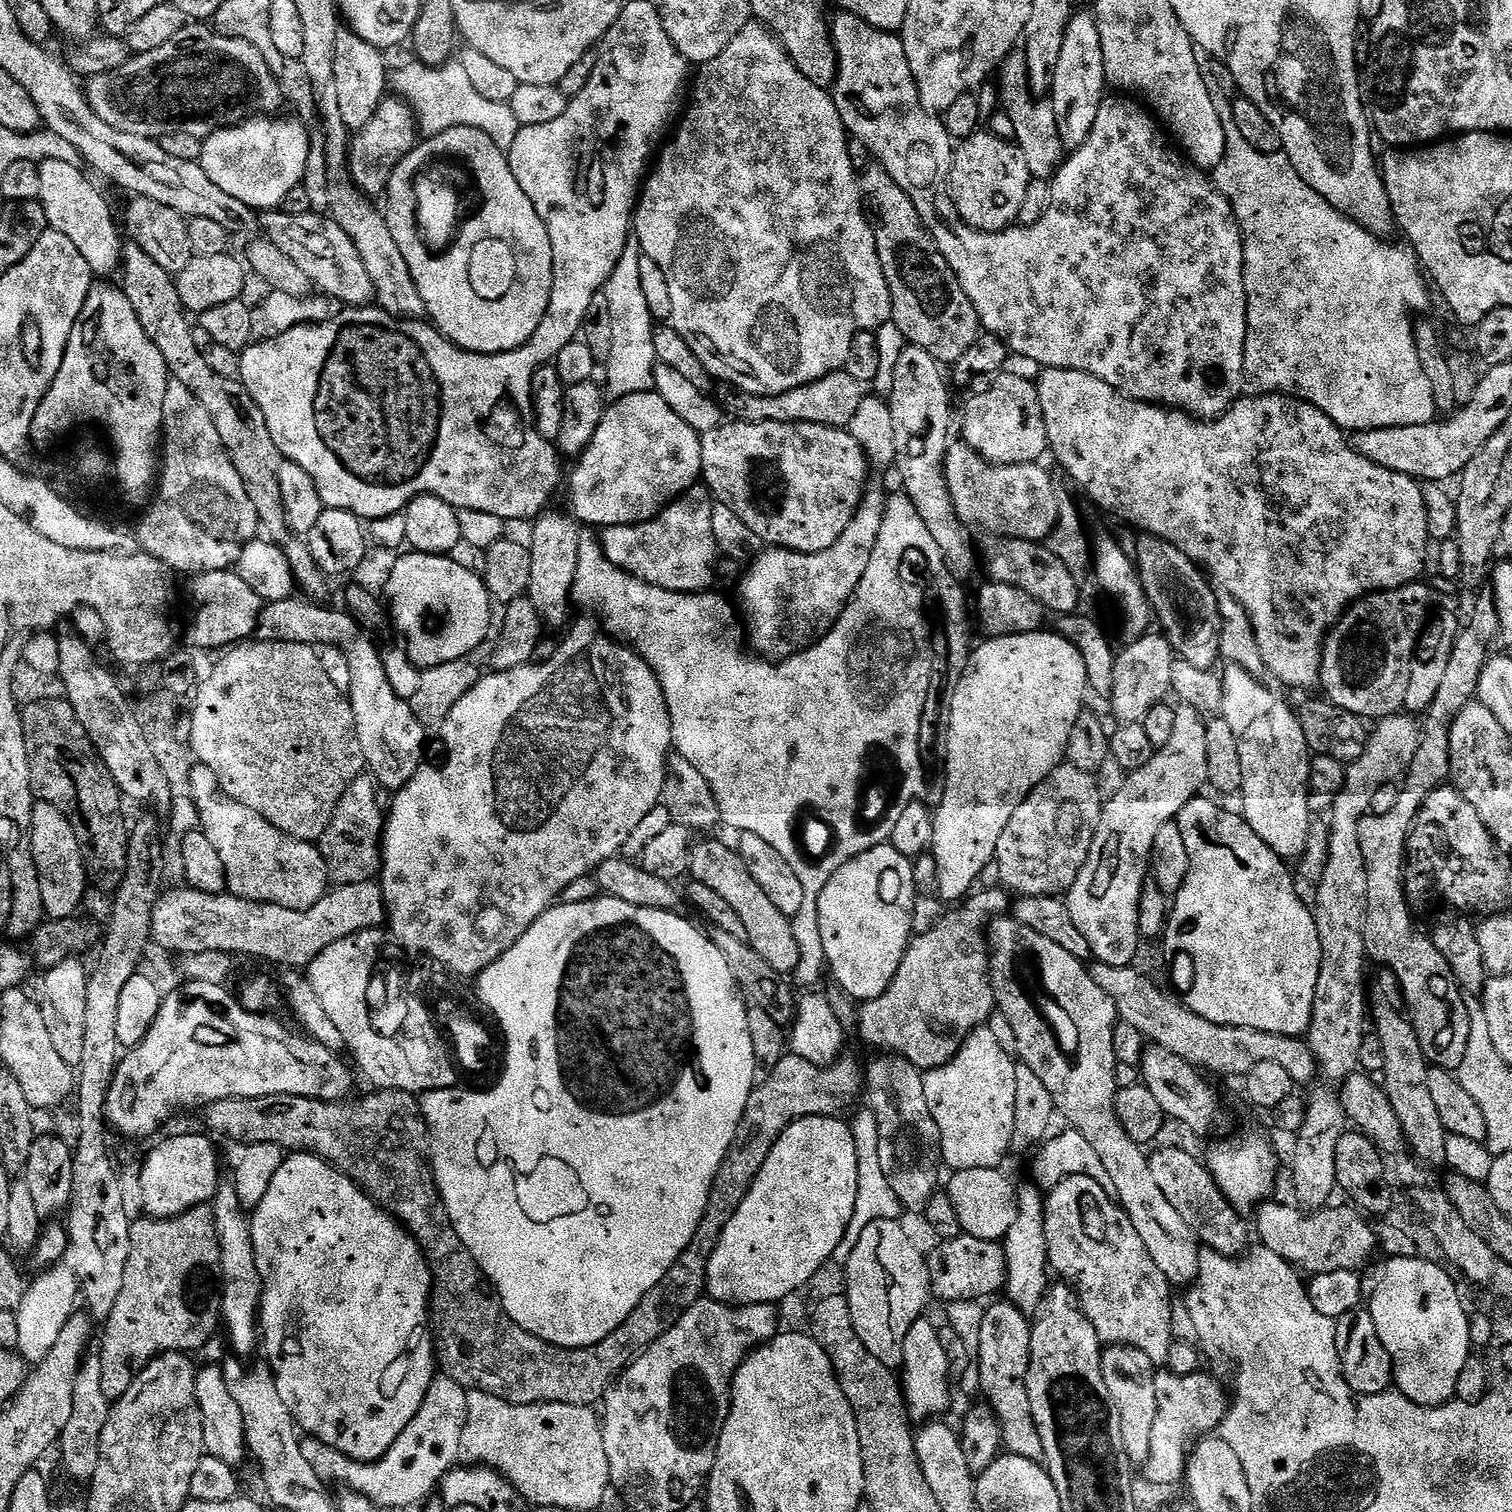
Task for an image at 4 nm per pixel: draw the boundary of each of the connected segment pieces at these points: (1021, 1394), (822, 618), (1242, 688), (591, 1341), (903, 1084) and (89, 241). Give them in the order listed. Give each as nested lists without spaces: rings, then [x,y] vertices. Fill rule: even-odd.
[[[1011,1302],[989,1303],[982,1318],[982,1342],[978,1361],[978,1388],[1000,1424],[1000,1443],[1013,1456],[1043,1461],[1042,1434],[1034,1422],[1028,1397],[1028,1367],[1032,1324],[1029,1317]]]
[[[875,486],[869,487],[854,518],[850,518],[850,526],[842,530],[842,538],[838,538],[834,546],[821,552],[792,552],[789,548],[768,546],[747,565],[748,573],[740,580],[738,604],[747,622],[751,649],[757,655],[773,662],[790,658],[795,652],[803,652],[811,647],[840,621],[844,608],[852,601],[852,595],[862,582],[862,574],[866,574],[866,566],[870,566],[870,554],[874,554],[874,546],[880,542],[885,503],[886,492]]]
[[[1228,664],[1223,669],[1220,681],[1222,682],[1222,706],[1219,715],[1234,730],[1234,738],[1238,742],[1238,758],[1242,758],[1242,786],[1239,795],[1244,796],[1242,815],[1244,821],[1278,854],[1285,862],[1295,861],[1306,850],[1306,838],[1310,834],[1314,823],[1314,813],[1308,804],[1310,795],[1310,781],[1312,779],[1313,757],[1310,755],[1306,737],[1299,725],[1299,718],[1282,697],[1271,692],[1260,681],[1259,675],[1248,672],[1237,664]]]
[[[603,894],[590,902],[557,903],[549,908],[546,914],[542,914],[542,918],[538,918],[538,922],[534,922],[534,926],[530,926],[530,930],[526,930],[526,934],[522,934],[522,938],[518,938],[518,942],[514,942],[514,946],[510,946],[510,950],[506,950],[506,954],[502,954],[502,958],[498,958],[498,962],[486,966],[486,970],[482,970],[475,981],[475,984],[477,983],[476,988],[480,991],[478,999],[481,1005],[486,1006],[488,1011],[498,1018],[500,1029],[504,1031],[506,1055],[503,1073],[499,1077],[498,1083],[489,1087],[492,1088],[489,1092],[463,1092],[463,1087],[457,1086],[437,1092],[426,1092],[422,1096],[422,1111],[424,1120],[428,1123],[428,1135],[430,1137],[432,1176],[440,1185],[440,1197],[450,1214],[450,1222],[454,1226],[454,1230],[458,1230],[458,1238],[462,1238],[466,1250],[470,1250],[470,1254],[476,1259],[476,1267],[480,1269],[485,1281],[494,1289],[501,1306],[506,1310],[506,1314],[510,1314],[510,1318],[514,1322],[518,1322],[518,1326],[522,1326],[522,1330],[550,1342],[554,1346],[589,1348],[602,1342],[602,1338],[614,1334],[614,1330],[618,1330],[618,1326],[622,1326],[622,1322],[626,1322],[626,1318],[630,1318],[630,1314],[634,1314],[634,1310],[640,1305],[642,1298],[646,1298],[646,1294],[650,1290],[654,1290],[654,1286],[658,1286],[658,1282],[662,1282],[662,1278],[670,1270],[670,1266],[674,1266],[674,1262],[682,1254],[682,1250],[686,1250],[686,1246],[690,1246],[690,1242],[706,1214],[706,1206],[710,1198],[710,1190],[714,1186],[714,1178],[718,1174],[722,1162],[728,1157],[728,1151],[738,1134],[738,1126],[742,1122],[742,1114],[746,1110],[746,1102],[758,1083],[758,1075],[756,1076],[758,1065],[754,1054],[754,1043],[751,1041],[750,1026],[747,1025],[749,1005],[736,984],[734,974],[730,974],[730,966],[726,966],[726,958],[722,958],[722,950],[718,950],[718,946],[714,946],[714,942],[710,942],[707,934],[703,931],[699,932],[686,917],[680,915],[679,911],[667,912],[666,910],[650,910],[649,908],[630,906],[630,902],[622,902],[618,898]]]
[[[884,1054],[879,1058],[870,1061],[868,1068],[866,1064],[867,1107],[878,1122],[878,1162],[882,1162],[890,1190],[898,1194],[901,1209],[919,1213],[938,1191],[936,1183],[942,1173],[938,1122],[926,1106],[924,1072],[903,1056]]]
[[[42,160],[38,165],[39,201],[42,210],[46,210],[49,229],[66,234],[66,238],[74,242],[78,254],[86,258],[86,266],[90,266],[93,277],[112,278],[108,276],[115,272],[117,275],[122,268],[122,232],[112,221],[112,208],[107,198],[84,177],[85,169],[80,164]]]

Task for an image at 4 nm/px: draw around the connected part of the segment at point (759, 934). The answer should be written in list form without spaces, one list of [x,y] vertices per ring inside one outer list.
[[[704,840],[700,845],[691,849],[688,857],[688,871],[692,880],[702,882],[702,886],[710,886],[710,890],[718,890],[722,899],[731,906],[734,914],[746,926],[746,943],[774,970],[781,974],[795,973],[800,954],[798,941],[794,938],[792,921],[789,916],[782,914],[774,902],[762,891],[762,886],[754,882],[750,870],[746,870],[746,862],[742,862],[739,851],[720,840]]]

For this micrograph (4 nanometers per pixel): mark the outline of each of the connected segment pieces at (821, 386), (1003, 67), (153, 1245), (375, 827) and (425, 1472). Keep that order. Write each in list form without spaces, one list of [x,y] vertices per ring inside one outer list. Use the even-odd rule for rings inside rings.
[[[843,370],[832,372],[828,376],[777,396],[755,396],[726,383],[721,383],[719,388],[718,400],[723,411],[742,424],[786,422],[787,424],[821,424],[843,429],[847,429],[850,418],[854,418],[854,413],[858,411],[858,406],[866,395],[865,385],[850,378],[850,374]]]
[[[1022,50],[1013,52],[1004,59],[998,69],[998,89],[1000,95],[999,107],[1010,114],[1014,122],[1015,143],[1019,144],[1023,152],[1028,153],[1030,174],[1033,180],[1051,181],[1055,177],[1066,156],[1064,143],[1060,141],[1058,124],[1054,118],[1054,110],[1047,99],[1033,96],[1026,70],[1026,54]]]
[[[199,1204],[177,1216],[164,1219],[137,1219],[130,1230],[130,1258],[126,1258],[126,1278],[118,1302],[103,1321],[104,1341],[98,1347],[102,1360],[102,1389],[106,1398],[115,1402],[130,1390],[137,1374],[148,1362],[163,1352],[196,1354],[212,1340],[212,1335],[222,1324],[221,1276],[222,1255],[214,1214],[208,1204]]]
[[[365,774],[350,782],[334,810],[334,818],[330,818],[330,826],[326,826],[326,834],[320,836],[318,847],[333,885],[376,880],[381,875],[386,812],[383,807],[380,809],[379,794],[371,775]]]
[[[437,1375],[419,1407],[418,1414],[414,1414],[406,1430],[398,1434],[394,1446],[390,1446],[390,1450],[386,1450],[380,1460],[363,1464],[336,1448],[326,1446],[321,1440],[311,1438],[301,1439],[302,1458],[310,1462],[310,1467],[320,1480],[333,1485],[341,1484],[341,1489],[362,1494],[381,1510],[412,1508],[420,1503],[423,1505],[429,1499],[427,1496],[439,1489],[444,1475],[457,1467],[460,1460],[468,1393],[466,1388],[454,1382],[450,1376]]]

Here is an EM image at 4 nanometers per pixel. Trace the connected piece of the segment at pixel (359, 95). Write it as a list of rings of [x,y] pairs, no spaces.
[[[341,27],[338,34],[338,43],[334,50],[334,82],[338,82],[338,107],[342,109],[342,122],[350,130],[359,130],[370,122],[370,118],[378,110],[378,106],[386,99],[386,91],[390,84],[390,68],[384,65],[385,53],[381,49],[370,46],[370,42],[364,42],[352,29]]]

